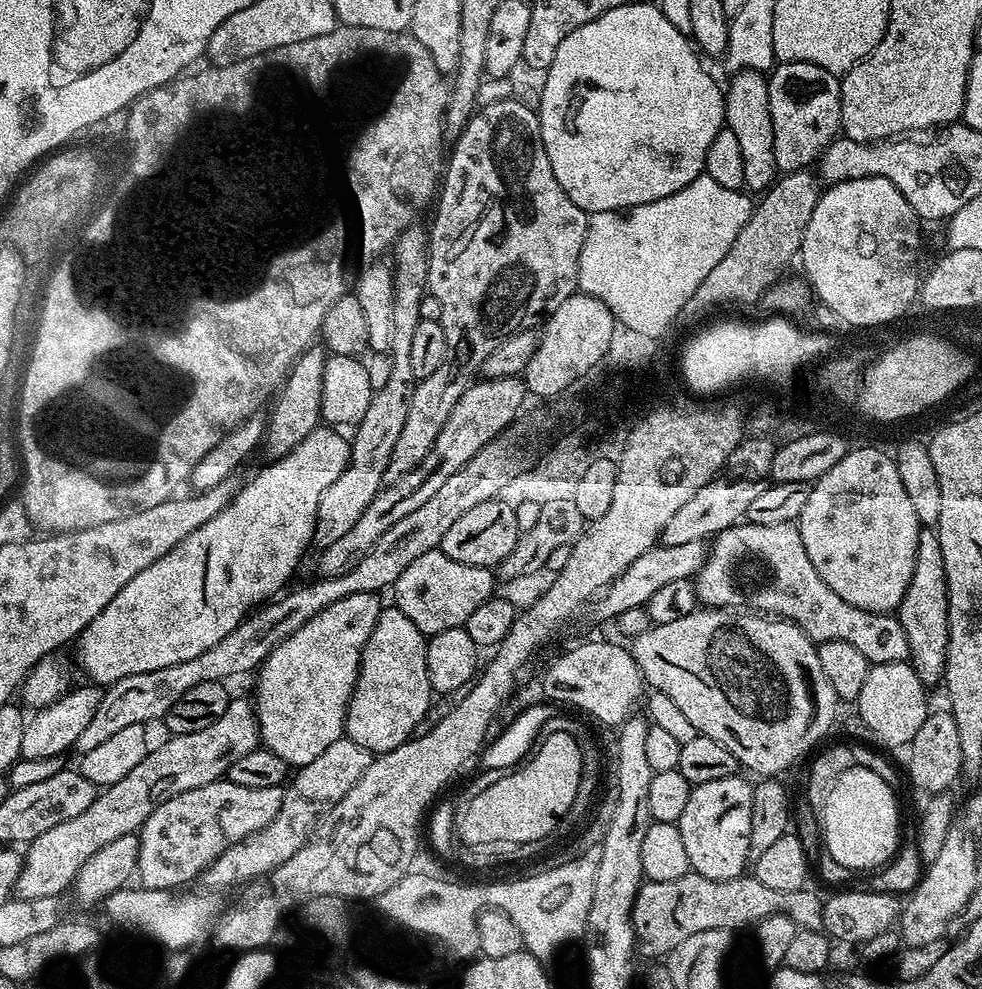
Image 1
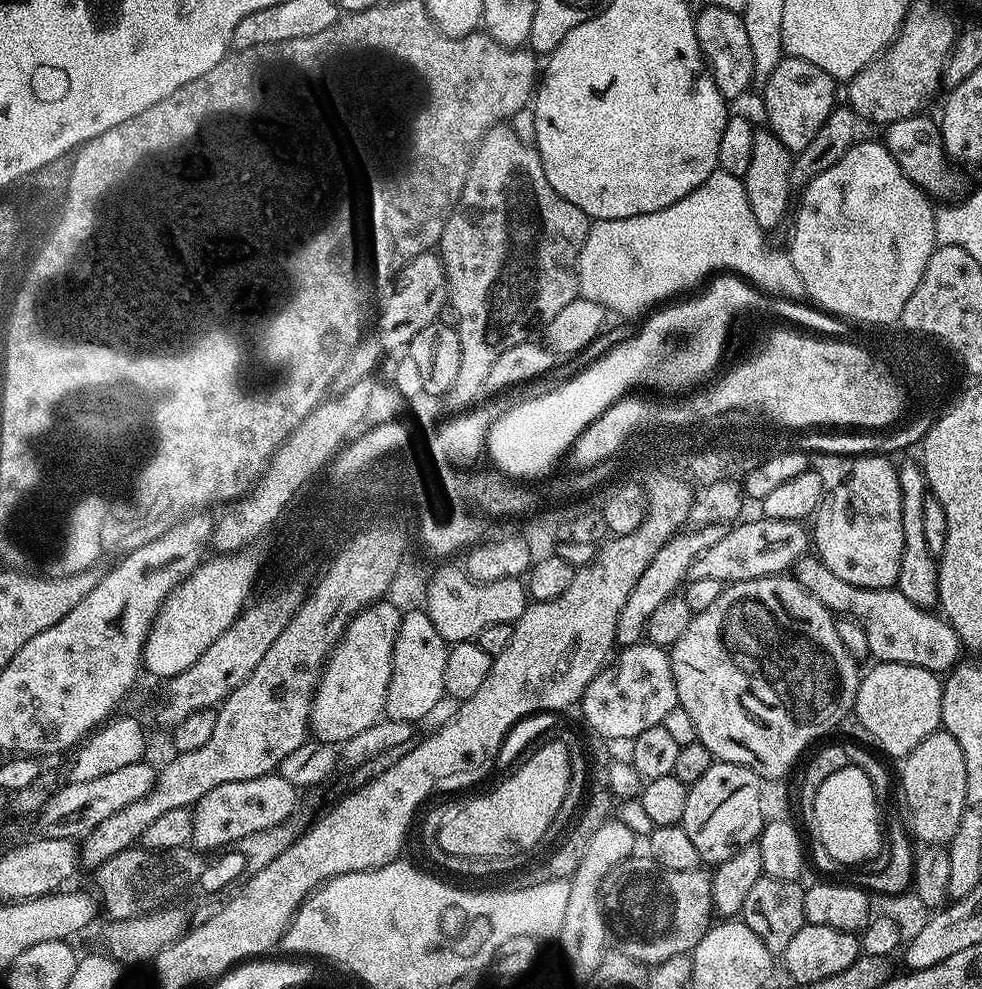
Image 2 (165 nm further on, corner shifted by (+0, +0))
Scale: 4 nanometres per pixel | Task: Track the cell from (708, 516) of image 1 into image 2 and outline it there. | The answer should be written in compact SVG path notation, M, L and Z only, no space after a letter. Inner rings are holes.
M715 524L695 530L681 530L664 543L662 550L658 550L658 554L654 554L654 558L650 558L650 566L646 566L646 570L642 570L642 578L638 578L638 582L634 582L634 590L630 590L630 598L626 598L626 606L622 606L622 614L618 614L617 645L638 644L645 639L650 614L654 614L654 610L658 610L658 606L662 606L662 602L666 602L666 598L675 596L681 591L682 585L688 580L690 566L694 566L694 562L698 562L698 558L702 554L706 554L706 550L710 550L710 546L714 546L714 542L720 541L724 534L725 529L721 525Z

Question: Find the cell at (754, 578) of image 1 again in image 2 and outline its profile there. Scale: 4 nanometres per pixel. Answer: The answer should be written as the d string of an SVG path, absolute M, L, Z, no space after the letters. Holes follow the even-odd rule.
M812 554L804 555L799 564L795 565L794 576L804 589L814 594L818 602L822 602L822 606L829 608L837 617L849 616L851 620L860 623L862 630L866 630L866 642L870 642L873 661L909 664L944 674L961 659L962 645L958 634L943 615L914 606L914 602L910 602L910 598L906 598L906 594L895 587L870 590L850 586L850 582L842 582L834 570L830 570Z

